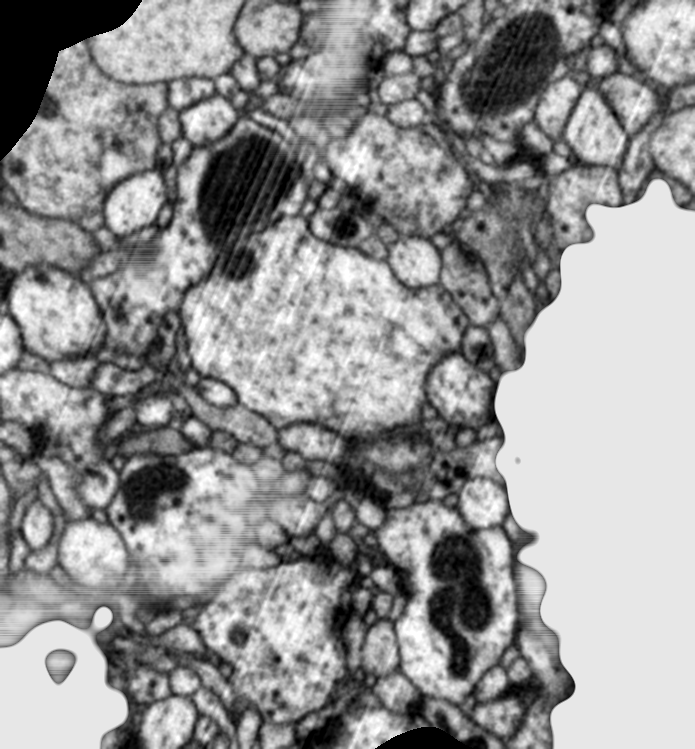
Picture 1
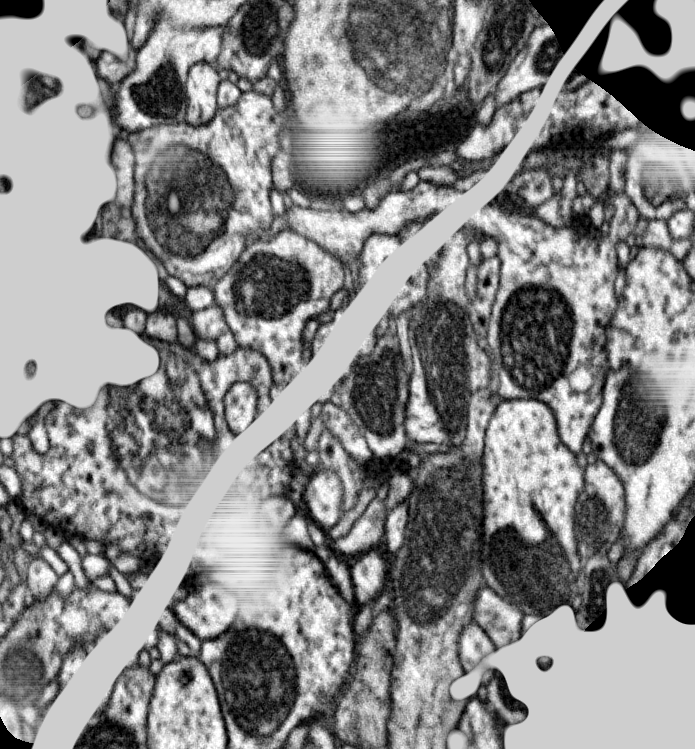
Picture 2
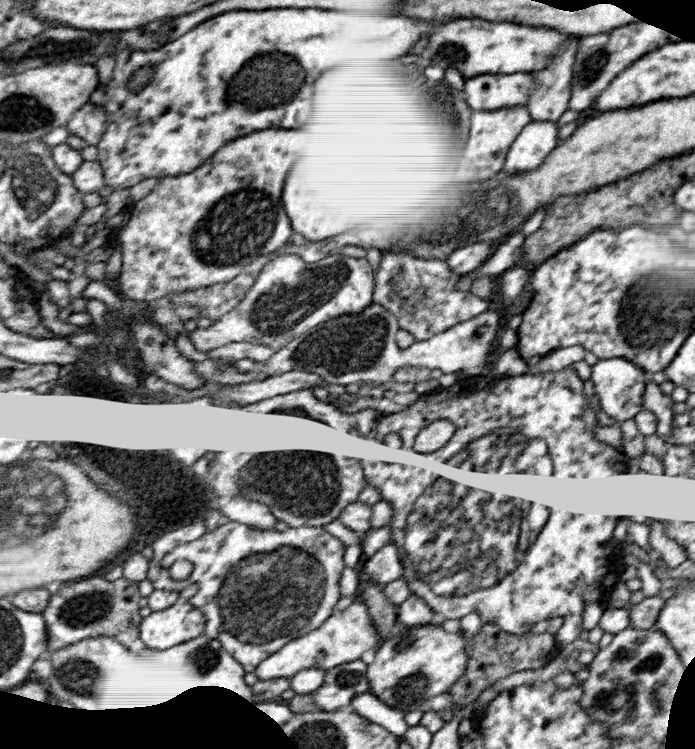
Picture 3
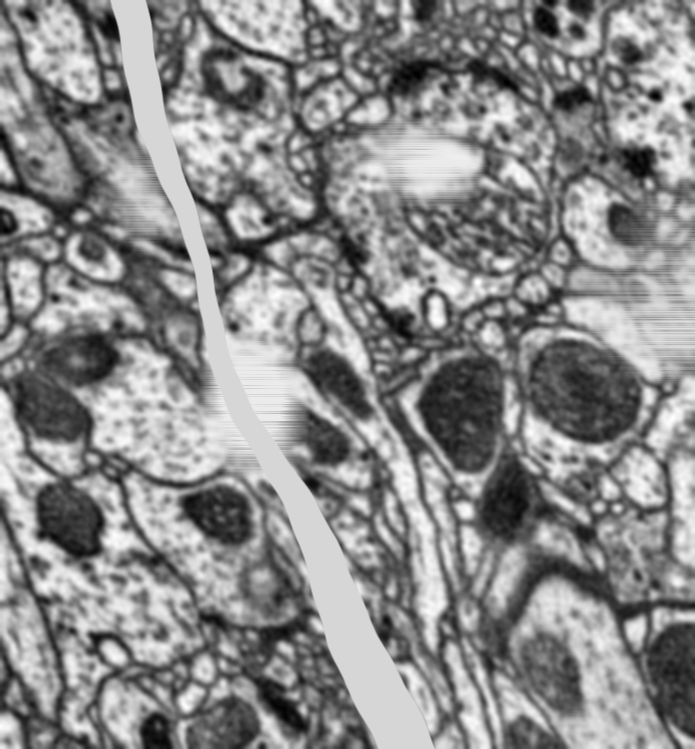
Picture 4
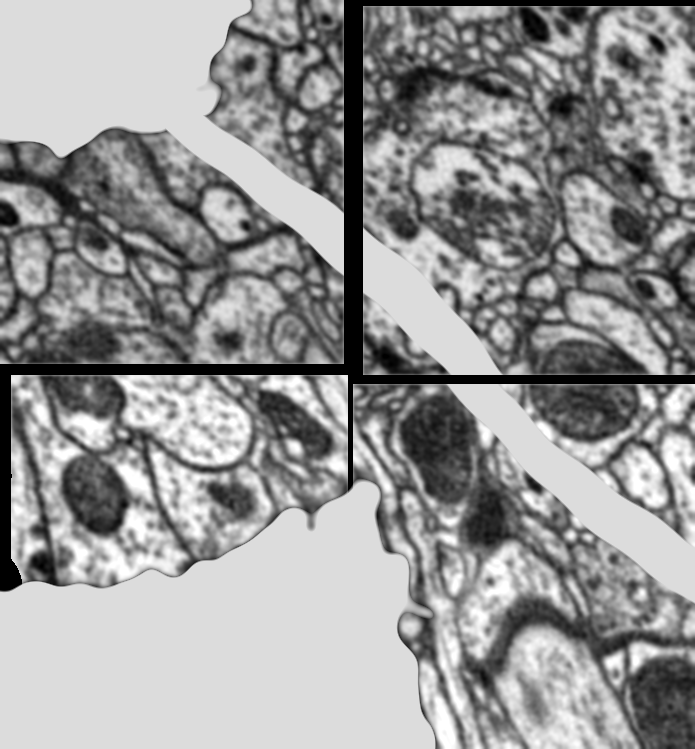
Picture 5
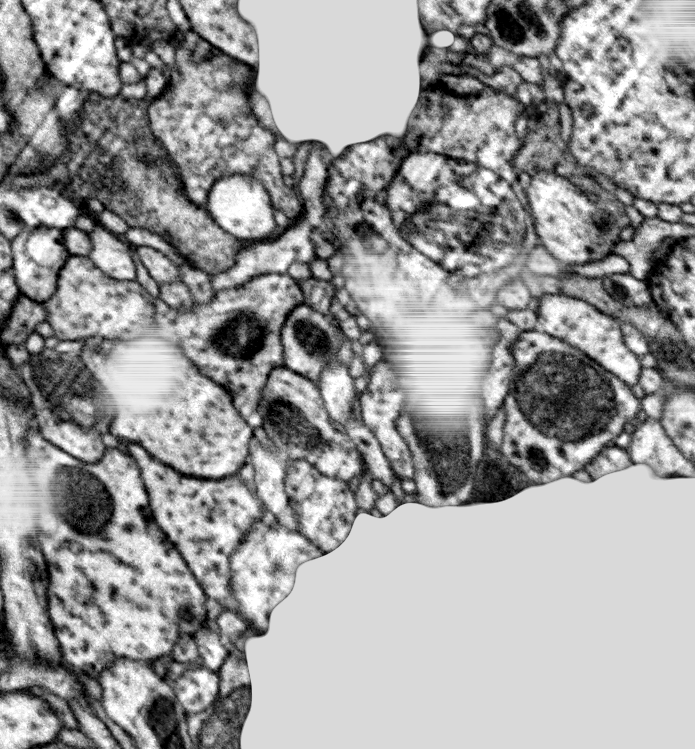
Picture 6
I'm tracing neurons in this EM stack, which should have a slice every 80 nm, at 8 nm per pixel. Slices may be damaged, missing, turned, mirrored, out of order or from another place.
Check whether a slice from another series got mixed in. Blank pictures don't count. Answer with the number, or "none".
1

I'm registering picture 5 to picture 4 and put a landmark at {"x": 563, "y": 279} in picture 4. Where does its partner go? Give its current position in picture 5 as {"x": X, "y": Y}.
{"x": 571, "y": 278}

